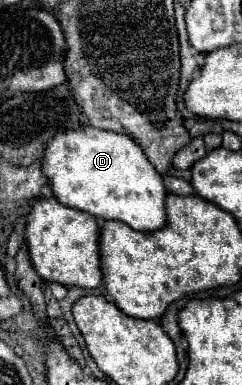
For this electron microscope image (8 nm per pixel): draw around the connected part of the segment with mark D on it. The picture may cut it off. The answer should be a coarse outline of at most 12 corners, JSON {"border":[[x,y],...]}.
{"border":[[60,131],[42,173],[62,205],[140,231],[162,175],[128,135]]}

